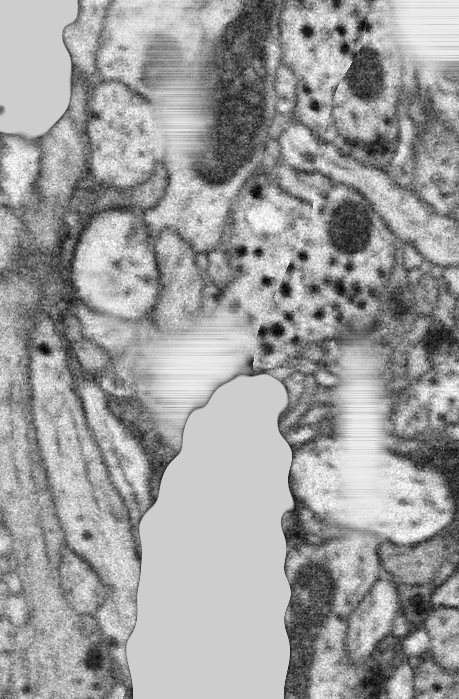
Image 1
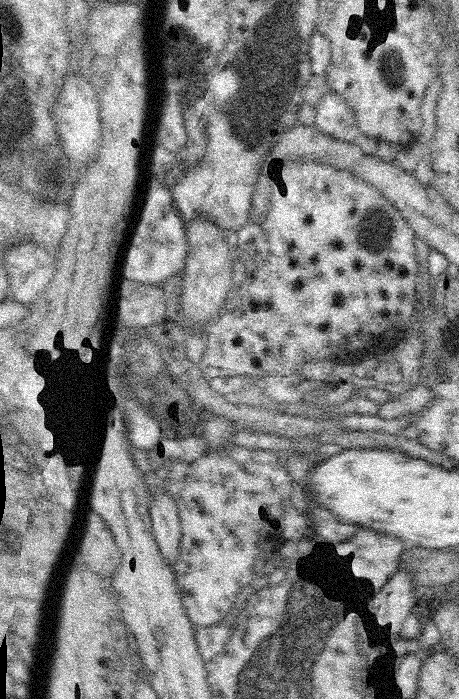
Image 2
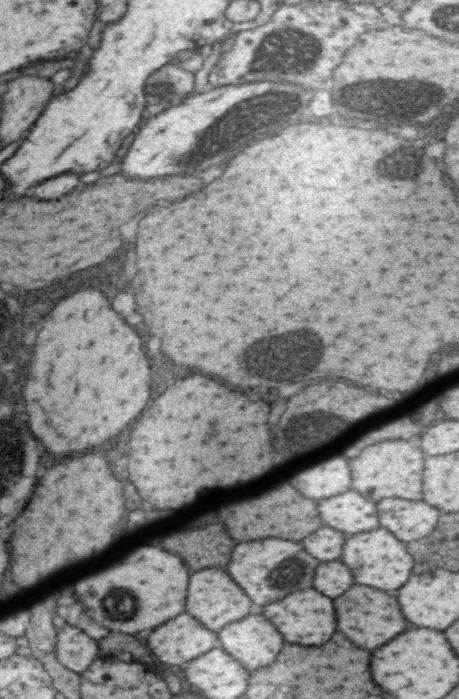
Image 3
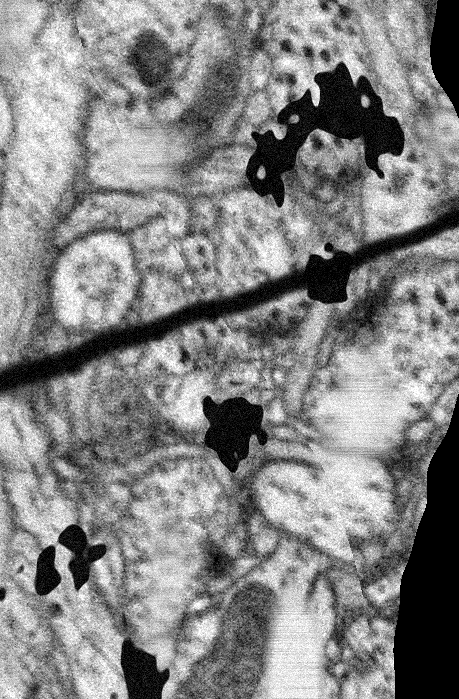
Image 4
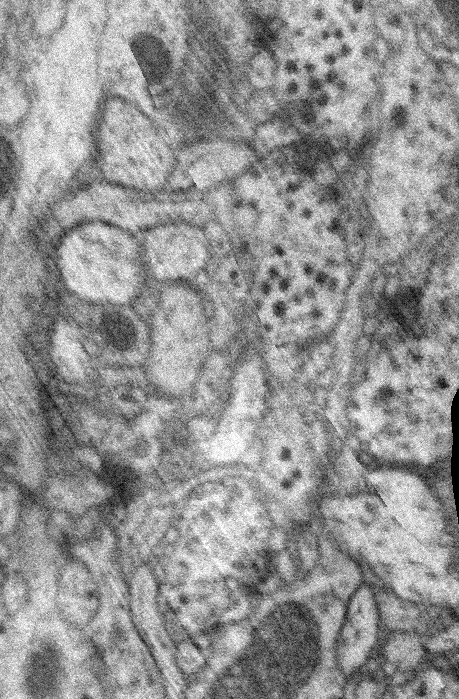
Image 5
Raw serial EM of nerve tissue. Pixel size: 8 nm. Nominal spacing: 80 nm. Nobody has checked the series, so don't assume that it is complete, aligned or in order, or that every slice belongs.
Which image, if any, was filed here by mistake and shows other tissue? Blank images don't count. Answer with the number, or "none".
3

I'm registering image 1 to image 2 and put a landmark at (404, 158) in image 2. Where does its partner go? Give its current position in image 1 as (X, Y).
(378, 160)

